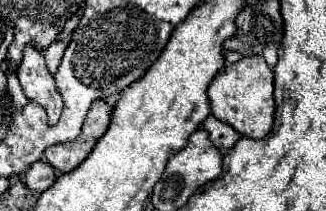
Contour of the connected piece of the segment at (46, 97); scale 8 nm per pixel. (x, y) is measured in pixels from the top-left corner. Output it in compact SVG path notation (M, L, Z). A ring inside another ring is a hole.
M28 45L22 51L22 55L24 57L18 67L20 85L26 93L26 97L32 103L38 103L46 111L48 123L56 125L58 117L62 113L62 101L60 101L60 95L56 93L56 85L52 81L52 75L48 73L48 69L44 65L42 51L32 49L32 45Z

